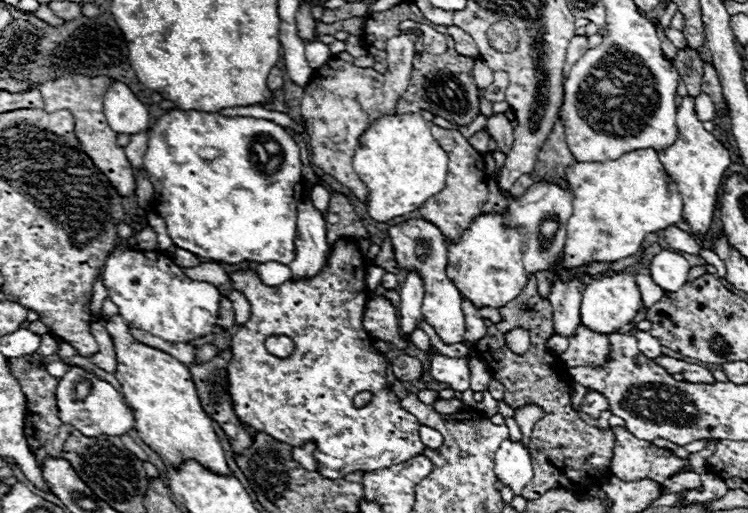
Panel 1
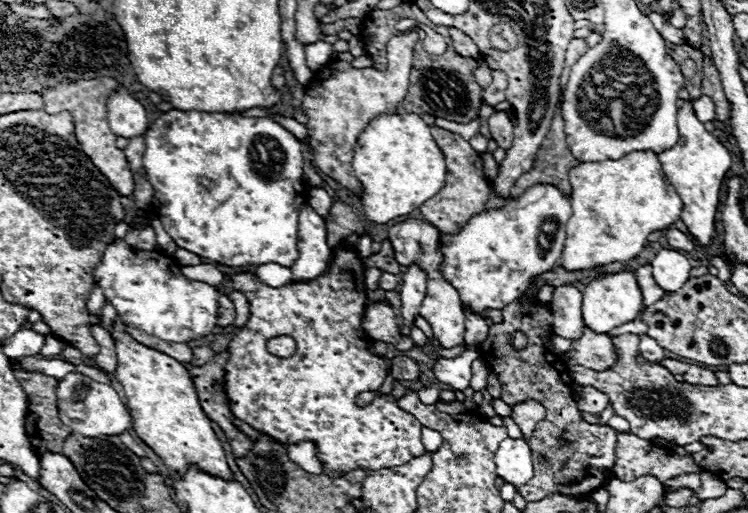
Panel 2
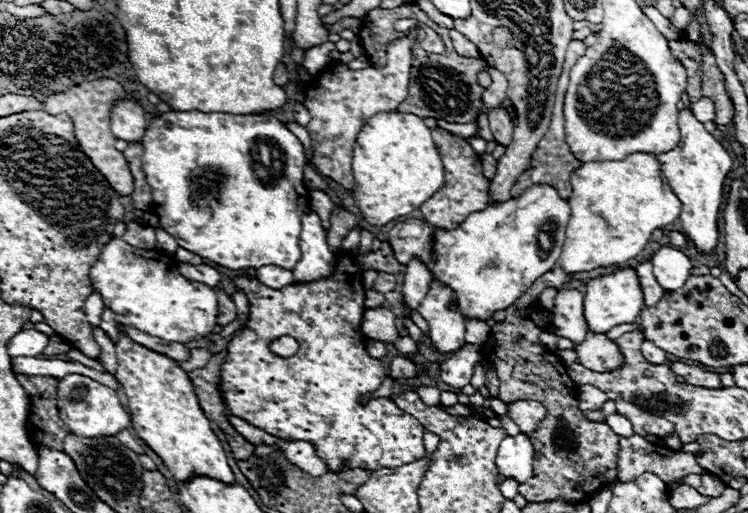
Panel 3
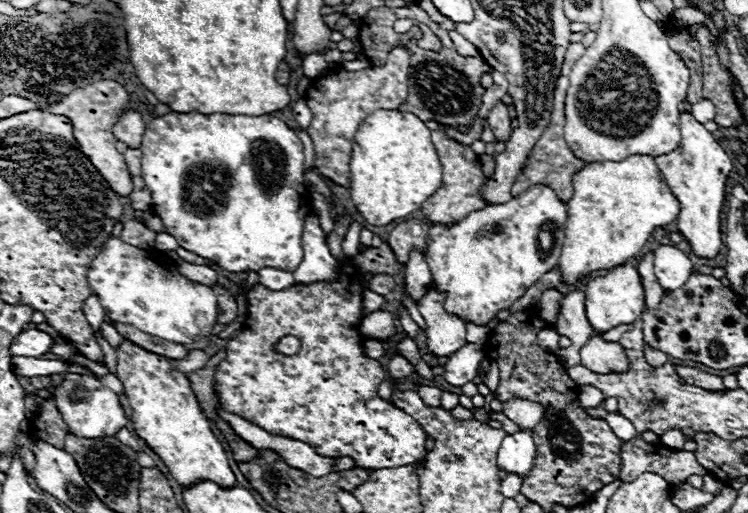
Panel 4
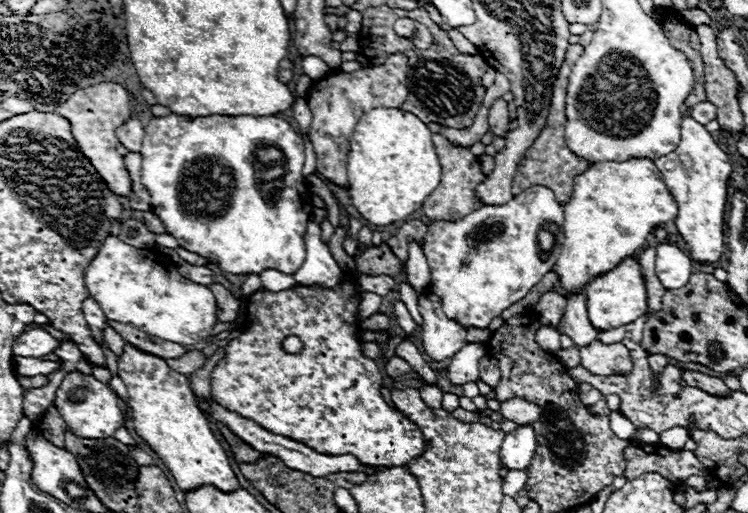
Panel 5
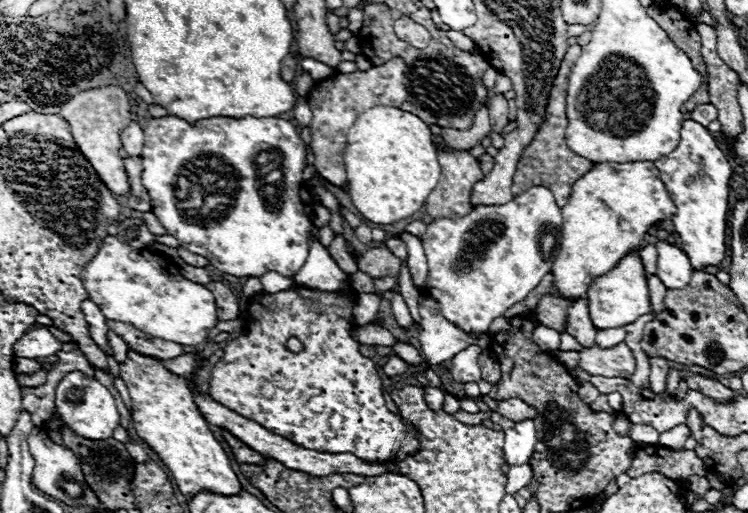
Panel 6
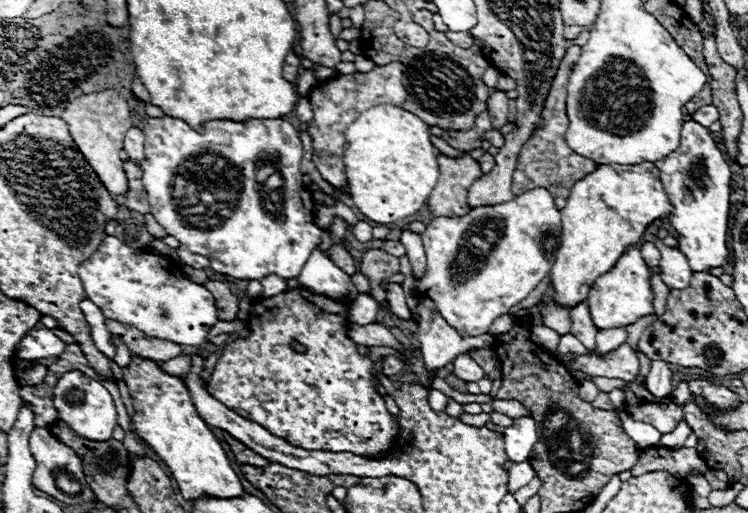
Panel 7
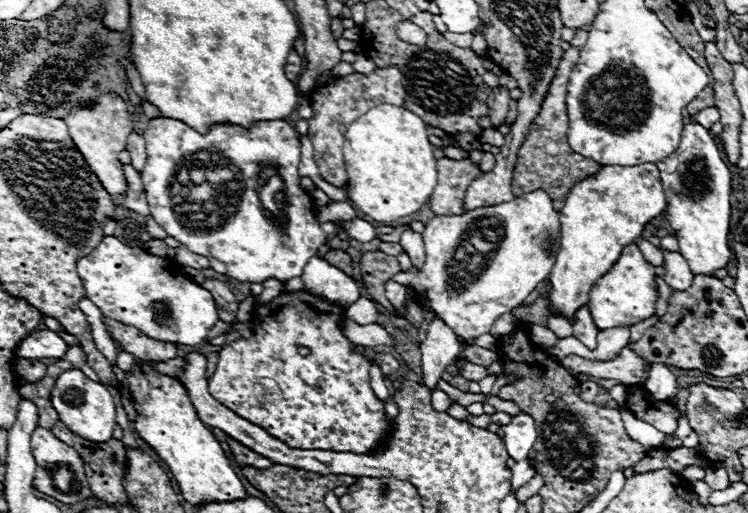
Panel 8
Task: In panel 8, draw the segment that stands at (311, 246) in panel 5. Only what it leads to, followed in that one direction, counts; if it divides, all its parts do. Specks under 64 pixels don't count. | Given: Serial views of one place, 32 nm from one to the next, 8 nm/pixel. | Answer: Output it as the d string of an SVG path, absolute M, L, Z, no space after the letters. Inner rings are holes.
M314 256L314 260L304 268L302 276L306 284L306 292L316 294L340 308L350 308L360 296L364 296L364 288L358 286L350 276L330 266L326 260Z

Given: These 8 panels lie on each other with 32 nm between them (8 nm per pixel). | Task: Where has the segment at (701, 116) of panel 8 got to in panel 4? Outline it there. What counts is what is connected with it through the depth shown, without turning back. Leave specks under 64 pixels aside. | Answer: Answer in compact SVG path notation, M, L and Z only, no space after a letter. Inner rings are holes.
M700 100L690 108L690 114L696 116L698 122L706 124L710 120L714 120L714 104L710 100Z

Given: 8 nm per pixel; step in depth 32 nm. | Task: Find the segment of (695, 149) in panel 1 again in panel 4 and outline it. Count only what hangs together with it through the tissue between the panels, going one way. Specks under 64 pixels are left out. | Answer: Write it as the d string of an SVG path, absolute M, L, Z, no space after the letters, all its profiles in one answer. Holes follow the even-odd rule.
M688 112L680 116L682 140L676 150L656 158L664 182L680 202L680 214L676 218L678 232L690 244L692 252L700 258L716 258L722 248L722 208L726 200L726 180L732 170L730 156L720 148L712 134L694 120Z

